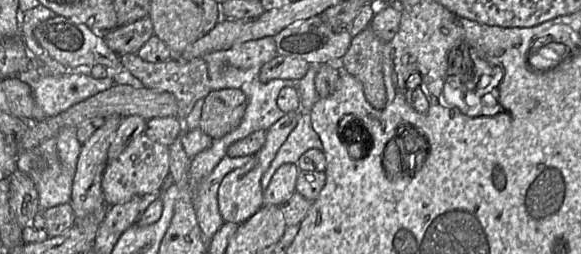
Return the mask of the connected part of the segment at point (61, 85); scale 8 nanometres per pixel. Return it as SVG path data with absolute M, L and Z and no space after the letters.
M90 73L46 74L30 85L35 103L47 117L112 86L111 75L98 79Z

